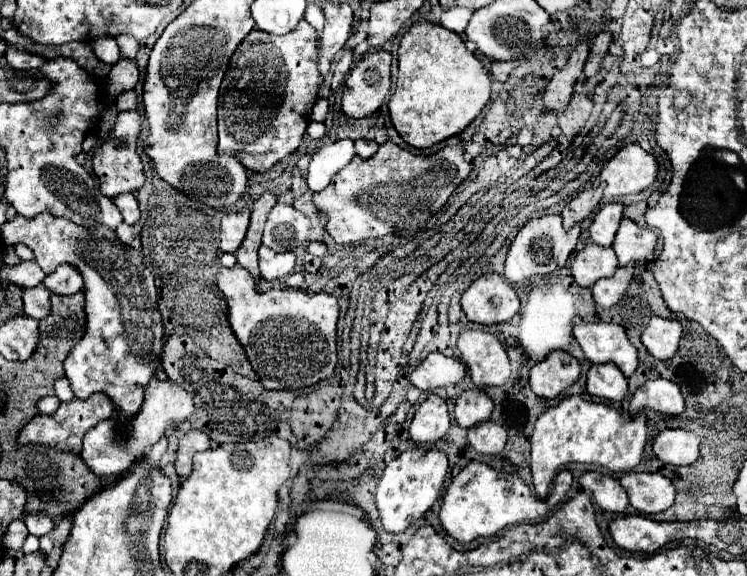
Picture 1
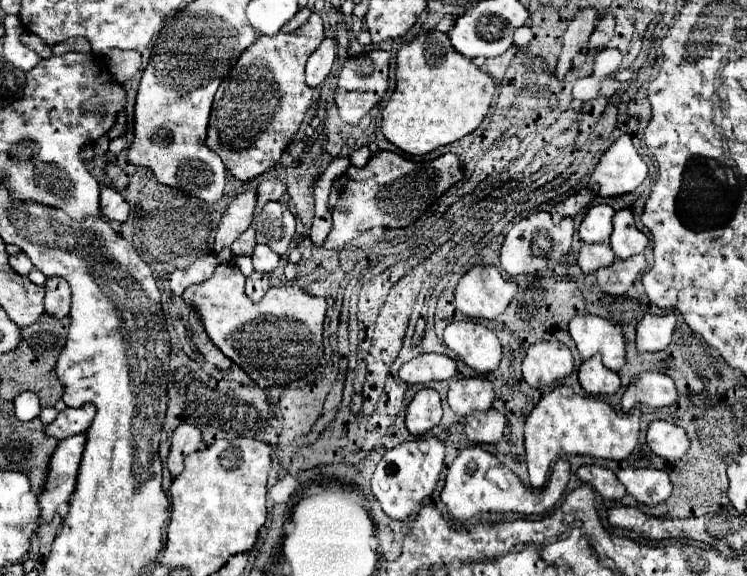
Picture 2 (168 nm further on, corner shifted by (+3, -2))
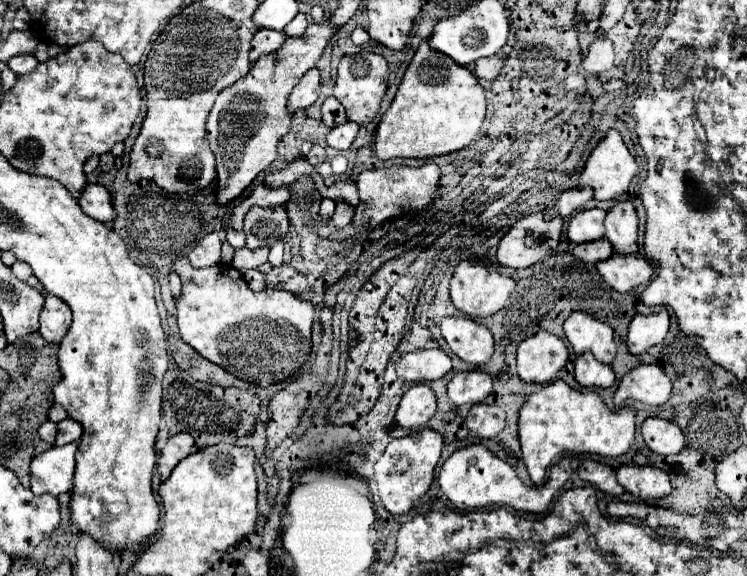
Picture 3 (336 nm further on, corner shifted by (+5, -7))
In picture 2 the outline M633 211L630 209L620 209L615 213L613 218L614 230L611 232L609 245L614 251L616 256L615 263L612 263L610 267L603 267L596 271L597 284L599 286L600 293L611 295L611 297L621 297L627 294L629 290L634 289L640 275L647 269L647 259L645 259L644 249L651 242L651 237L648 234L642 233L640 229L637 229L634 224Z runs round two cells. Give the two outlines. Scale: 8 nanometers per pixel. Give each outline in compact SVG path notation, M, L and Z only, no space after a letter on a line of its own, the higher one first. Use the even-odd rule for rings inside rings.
M620 209L613 218L614 230L611 232L609 245L616 259L629 259L633 255L644 254L644 249L651 242L648 234L642 233L634 224L633 211Z
M644 254L633 255L629 259L616 259L610 267L596 271L597 284L600 293L621 297L634 289L640 275L647 269L647 259Z

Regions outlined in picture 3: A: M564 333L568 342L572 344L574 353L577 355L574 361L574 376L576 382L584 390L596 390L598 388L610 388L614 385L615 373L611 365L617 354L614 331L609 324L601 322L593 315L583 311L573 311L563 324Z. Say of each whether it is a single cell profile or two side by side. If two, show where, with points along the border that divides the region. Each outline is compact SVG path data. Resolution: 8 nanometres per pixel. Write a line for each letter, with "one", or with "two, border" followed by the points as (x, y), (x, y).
A: two, border (577, 356), (588, 350), (598, 360), (610, 365)

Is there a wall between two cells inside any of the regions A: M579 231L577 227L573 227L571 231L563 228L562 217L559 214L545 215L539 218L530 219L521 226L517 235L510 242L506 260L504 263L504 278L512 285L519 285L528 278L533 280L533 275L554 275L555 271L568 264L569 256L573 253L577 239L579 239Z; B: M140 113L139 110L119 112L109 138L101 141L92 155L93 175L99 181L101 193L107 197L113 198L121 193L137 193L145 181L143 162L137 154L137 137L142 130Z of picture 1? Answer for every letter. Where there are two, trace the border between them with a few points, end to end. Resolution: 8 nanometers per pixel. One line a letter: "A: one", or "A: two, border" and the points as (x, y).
A: one
B: one

